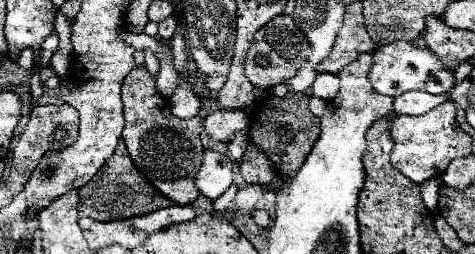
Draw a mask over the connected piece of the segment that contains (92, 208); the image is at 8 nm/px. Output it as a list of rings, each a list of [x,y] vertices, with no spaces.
[[[123,140],[117,144],[113,156],[101,166],[101,170],[79,188],[79,216],[89,216],[99,222],[111,222],[111,220],[123,220],[133,216],[143,216],[161,208],[177,206],[177,202],[163,196],[131,162],[129,152],[123,144]]]

